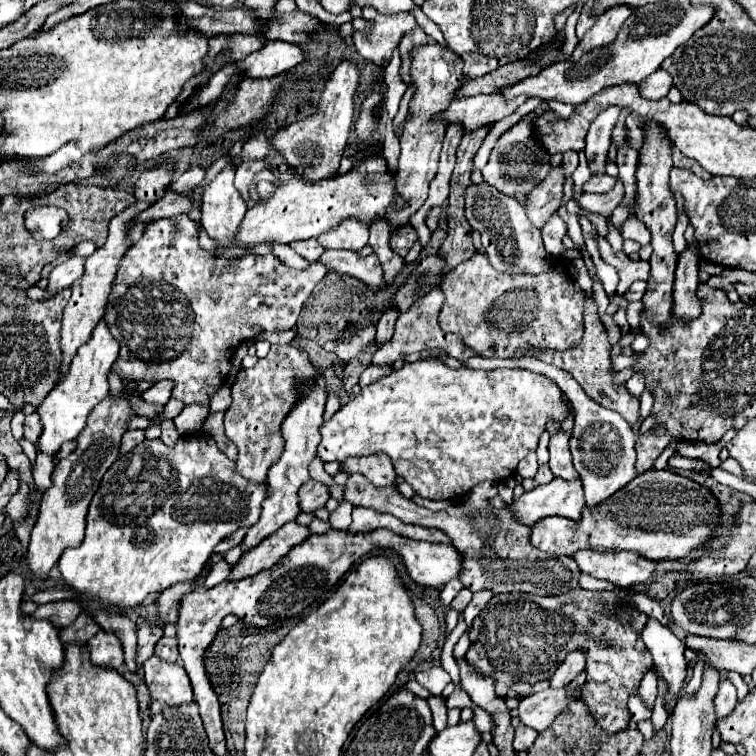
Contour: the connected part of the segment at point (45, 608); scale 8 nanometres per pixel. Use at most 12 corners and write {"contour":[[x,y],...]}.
{"contour":[[75,600],[37,606],[33,618],[65,628],[81,614]]}

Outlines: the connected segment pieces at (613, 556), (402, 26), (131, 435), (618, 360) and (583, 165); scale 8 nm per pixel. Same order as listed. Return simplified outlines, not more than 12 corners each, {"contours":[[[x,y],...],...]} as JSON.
{"contours":[[[579,550],[579,570],[619,588],[645,584],[653,560],[635,552]],[[365,6],[373,28],[353,30],[353,46],[375,64],[391,60],[401,36],[417,26],[411,12],[379,14]],[[129,430],[121,440],[121,454],[145,440],[143,430]],[[633,352],[630,356],[611,356],[613,370],[623,370],[643,355]],[[582,150],[579,165],[573,173],[573,199],[579,203],[582,186],[591,172]]]}

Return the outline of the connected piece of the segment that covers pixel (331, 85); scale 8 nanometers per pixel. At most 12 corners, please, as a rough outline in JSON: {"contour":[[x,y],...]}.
{"contour":[[355,62],[325,84],[317,112],[271,134],[311,182],[337,176],[353,124]]}

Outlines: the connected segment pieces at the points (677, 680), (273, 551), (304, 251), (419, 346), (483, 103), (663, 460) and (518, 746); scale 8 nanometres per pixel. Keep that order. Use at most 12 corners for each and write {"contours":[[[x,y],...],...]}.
{"contours":[[[655,618],[641,632],[671,714],[687,678],[685,646]],[[285,524],[231,566],[229,580],[277,564],[309,536],[309,526]],[[315,238],[291,244],[297,254],[317,262],[323,254]],[[433,288],[397,320],[393,338],[373,364],[393,364],[401,354],[445,350],[465,362],[459,334],[443,332],[441,288]],[[499,92],[455,100],[445,122],[465,132],[495,124],[515,112],[527,96],[509,102]],[[678,443],[670,444],[655,460],[652,468],[665,469]],[[519,724],[513,748],[527,750],[537,738],[537,730]]]}

